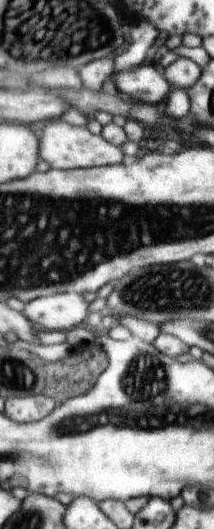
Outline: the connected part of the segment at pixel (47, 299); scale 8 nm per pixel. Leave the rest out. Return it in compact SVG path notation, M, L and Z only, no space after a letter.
M71 292L43 296L24 303L23 315L44 331L69 332L71 329L86 326L88 301L82 294Z

